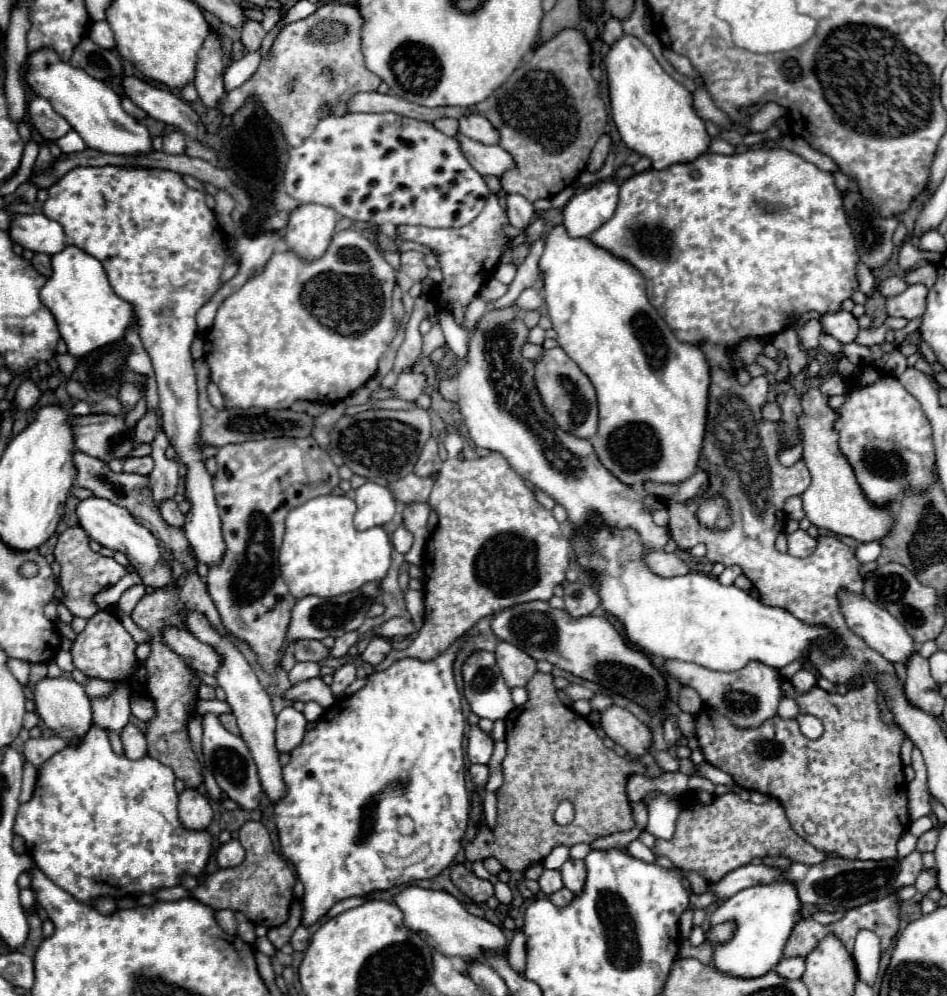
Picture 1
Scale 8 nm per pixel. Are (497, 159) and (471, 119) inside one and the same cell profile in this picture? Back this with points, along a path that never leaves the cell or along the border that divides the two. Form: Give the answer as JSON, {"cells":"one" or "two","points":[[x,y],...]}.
{"cells":"two","points":[[459,131],[462,134],[464,134],[465,137],[472,138],[473,141],[482,142],[482,144],[487,145],[498,145]]}

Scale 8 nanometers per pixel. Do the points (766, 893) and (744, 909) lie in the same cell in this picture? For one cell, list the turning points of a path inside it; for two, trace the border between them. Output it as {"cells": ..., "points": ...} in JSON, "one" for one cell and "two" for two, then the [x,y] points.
{"cells":"one","points":[[755,903]]}

